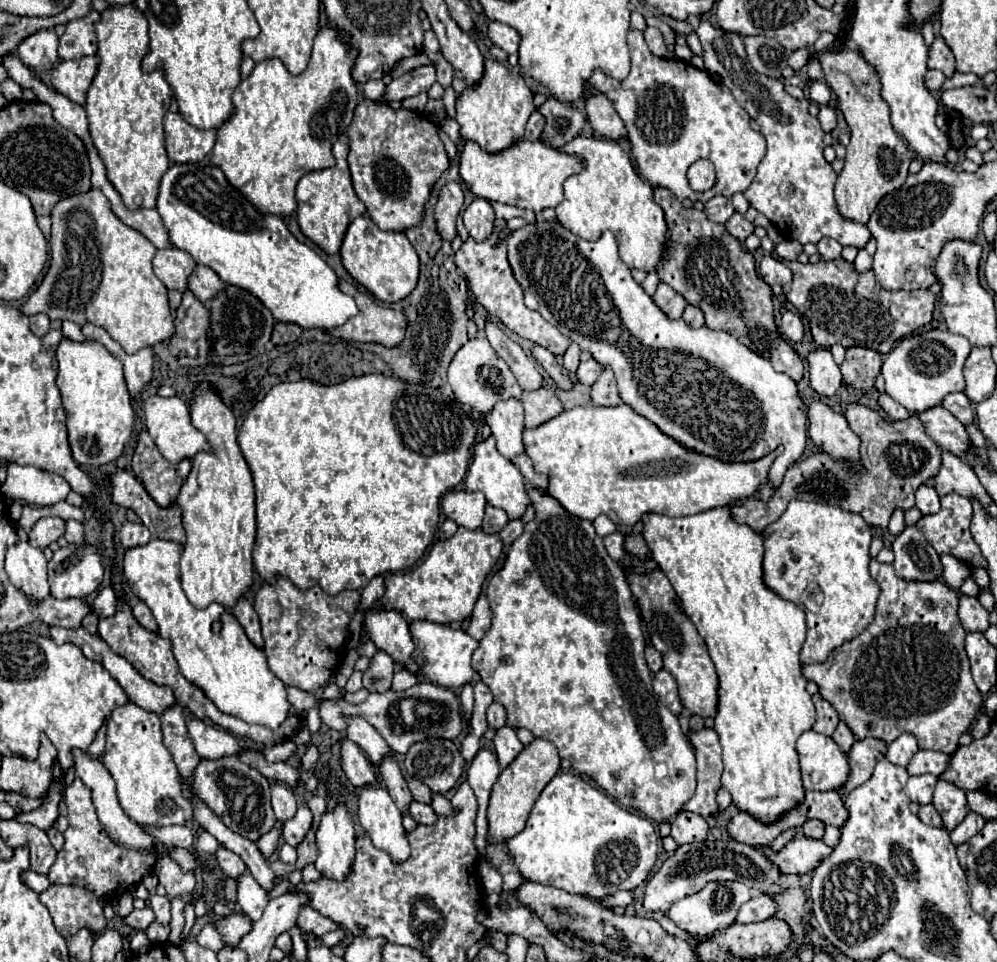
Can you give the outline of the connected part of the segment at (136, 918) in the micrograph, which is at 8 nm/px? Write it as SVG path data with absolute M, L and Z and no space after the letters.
M149 906L143 908L143 910L133 910L129 916L123 918L123 922L125 922L127 926L131 926L133 930L147 930L147 926L149 926L153 920L155 920L155 914L153 914L153 910L151 910Z

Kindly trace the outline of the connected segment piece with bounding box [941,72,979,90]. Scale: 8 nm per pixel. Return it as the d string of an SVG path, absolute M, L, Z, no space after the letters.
M955 72L951 78L945 80L945 84L941 86L941 90L949 90L949 88L961 88L961 86L969 86L969 84L977 84L979 76L975 74L959 74Z

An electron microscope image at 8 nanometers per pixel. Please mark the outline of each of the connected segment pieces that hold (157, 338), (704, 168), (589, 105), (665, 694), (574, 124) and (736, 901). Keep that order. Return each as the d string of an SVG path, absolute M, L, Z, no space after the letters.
M91 188L89 192L83 192L83 194L75 194L75 196L69 196L69 198L63 198L55 204L55 208L51 210L51 220L53 220L53 228L51 228L51 238L49 238L49 244L51 244L51 262L49 262L49 270L47 274L43 276L43 282L31 292L29 300L21 306L21 314L23 316L33 316L33 314L47 314L51 320L53 318L59 318L59 320L73 320L75 324L85 324L85 322L91 322L95 326L101 326L109 332L109 336L119 342L123 346L123 350L127 354L135 354L137 350L145 348L145 346L155 346L157 342L163 342L163 340L169 340L171 334L173 334L173 316L169 312L169 304L167 304L167 288L163 286L163 282L153 274L153 268L151 268L151 260L157 252L157 248L137 230L125 226L113 212L111 212L111 204L109 200L103 196L103 192L99 188Z
M697 160L687 172L689 184L697 192L705 192L715 184L715 168L709 160Z
M591 92L585 98L585 110L587 110L587 120L591 122L593 130L599 132L601 136L621 140L625 138L625 126L619 114L615 112L613 104L609 98L601 92Z
M659 670L655 676L653 676L653 688L655 688L655 694L659 696L659 700L673 712L673 714L679 714L681 712L681 702L679 702L679 692L677 692L677 682L675 678L667 672L667 670Z
M547 98L539 112L547 120L543 128L543 142L551 146L563 146L571 138L575 138L585 124L585 116L577 108L555 98Z
M709 882L703 890L699 890L693 896L687 896L683 900L677 900L667 916L685 932L689 932L693 938L707 938L715 930L723 930L729 924L735 922L739 908L751 898L751 890L741 882Z

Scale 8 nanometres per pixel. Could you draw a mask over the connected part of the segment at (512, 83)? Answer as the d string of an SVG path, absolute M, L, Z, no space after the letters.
M485 60L483 78L475 86L465 86L455 102L455 110L455 120L459 122L465 140L477 142L485 152L499 152L523 138L525 124L535 106L533 92L517 72L497 60Z

